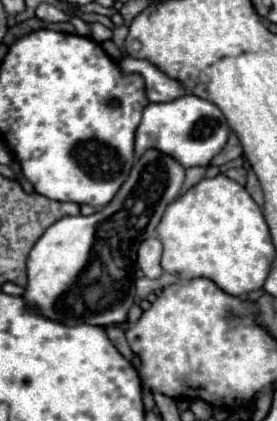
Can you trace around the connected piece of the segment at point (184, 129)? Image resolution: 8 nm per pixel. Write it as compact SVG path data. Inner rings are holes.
M184 95L172 103L150 103L144 109L140 135L136 131L136 155L142 155L146 149L156 147L162 153L178 159L184 167L208 165L224 149L228 135L228 121L214 103L196 95Z

